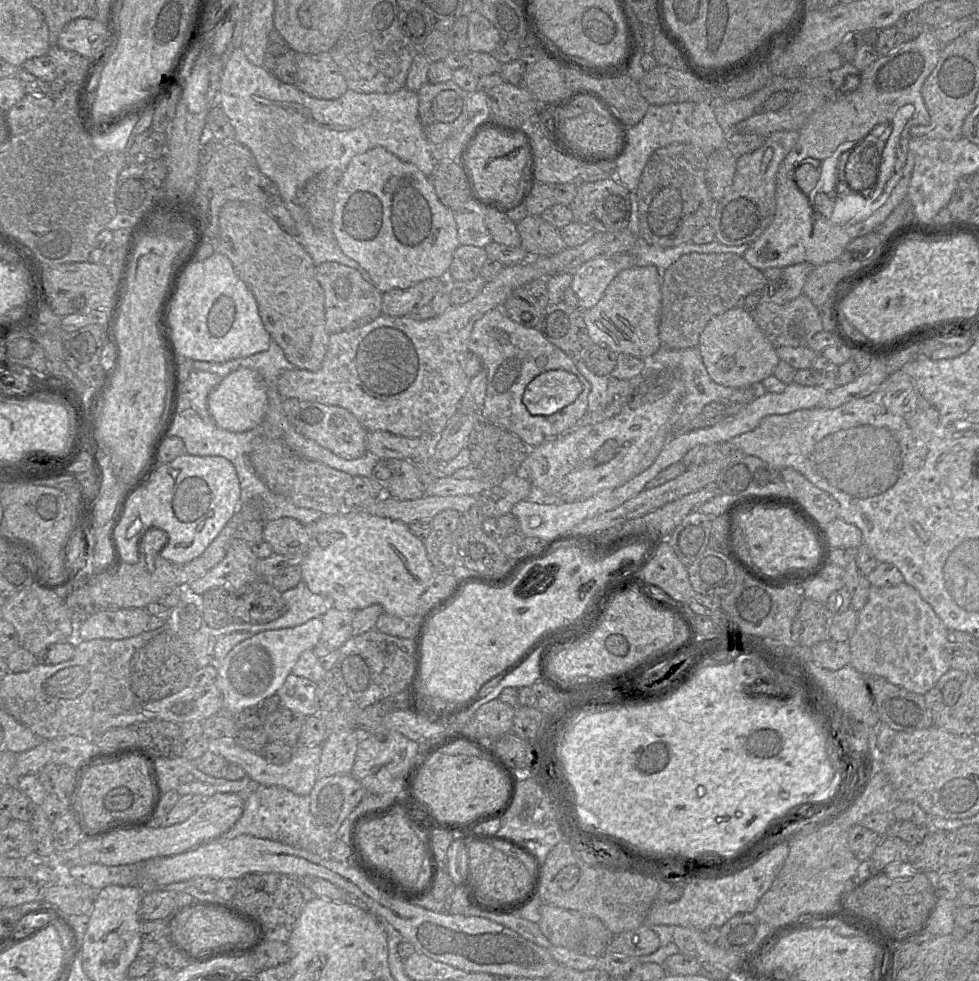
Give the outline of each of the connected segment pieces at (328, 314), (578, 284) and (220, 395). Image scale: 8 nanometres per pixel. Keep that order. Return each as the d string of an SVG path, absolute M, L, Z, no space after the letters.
M324 262L315 267L315 274L324 292L325 326L330 334L361 327L382 314L382 293L356 269L338 262Z
M606 254L587 261L574 271L570 288L578 297L579 308L582 311L593 308L620 271Z
M239 368L226 377L208 395L208 410L218 427L241 433L261 425L268 412L268 389L258 372Z

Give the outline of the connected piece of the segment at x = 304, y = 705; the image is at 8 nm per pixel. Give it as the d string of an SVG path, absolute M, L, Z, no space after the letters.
M290 673L276 694L281 707L309 716L319 714L316 688L316 682Z

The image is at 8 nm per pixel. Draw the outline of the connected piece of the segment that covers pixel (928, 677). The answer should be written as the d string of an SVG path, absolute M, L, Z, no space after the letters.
M903 582L892 587L871 586L866 605L858 612L858 622L848 639L850 666L864 676L879 676L906 690L924 695L950 667L948 629L919 592Z

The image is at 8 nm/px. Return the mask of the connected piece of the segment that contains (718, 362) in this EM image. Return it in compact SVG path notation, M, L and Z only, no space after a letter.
M734 307L713 317L700 335L698 349L711 379L717 384L741 388L773 375L780 361L776 347L765 337L744 307Z

